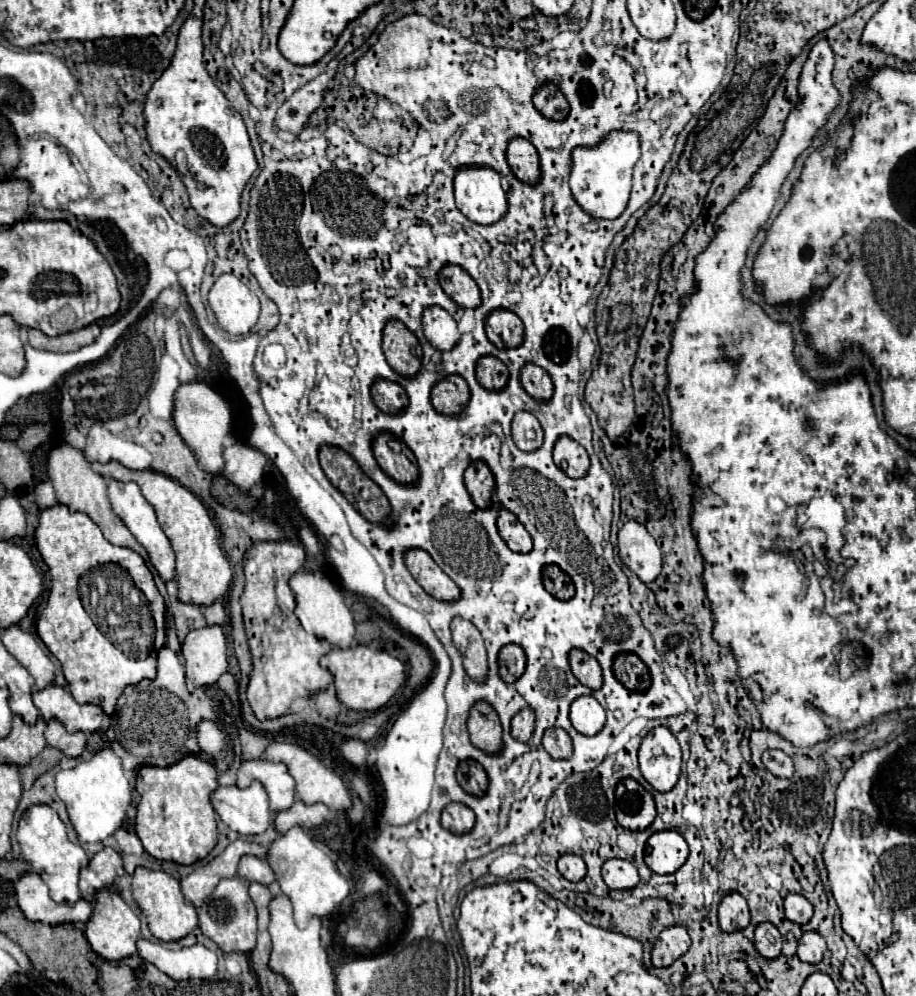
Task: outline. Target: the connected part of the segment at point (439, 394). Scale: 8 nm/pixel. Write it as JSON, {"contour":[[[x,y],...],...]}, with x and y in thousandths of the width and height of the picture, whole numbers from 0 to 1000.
{"contour":[[[491,376],[485,382],[476,384],[469,396],[472,406],[480,416],[502,416],[511,400],[513,400],[511,386],[500,376]]]}

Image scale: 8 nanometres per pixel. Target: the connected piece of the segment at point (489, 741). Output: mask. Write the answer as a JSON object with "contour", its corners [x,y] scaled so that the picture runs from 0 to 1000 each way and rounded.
{"contour":[[[524,703],[513,711],[511,717],[511,737],[513,745],[528,755],[544,755],[548,751],[548,729],[541,713]]]}

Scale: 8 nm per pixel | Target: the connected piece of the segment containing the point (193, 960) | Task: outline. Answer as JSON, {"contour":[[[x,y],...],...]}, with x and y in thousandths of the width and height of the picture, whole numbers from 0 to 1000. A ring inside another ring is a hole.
{"contour":[[[153,942],[148,952],[151,960],[157,966],[168,968],[175,976],[183,978],[190,984],[207,984],[207,982],[227,984],[229,980],[236,978],[238,960],[221,948],[186,954],[179,952],[175,946]]]}

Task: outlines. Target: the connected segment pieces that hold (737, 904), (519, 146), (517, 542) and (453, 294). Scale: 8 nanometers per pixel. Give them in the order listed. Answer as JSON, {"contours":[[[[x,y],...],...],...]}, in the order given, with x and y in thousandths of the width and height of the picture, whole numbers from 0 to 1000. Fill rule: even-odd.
{"contours":[[[[806,896],[793,898],[784,908],[784,924],[790,936],[803,936],[814,932],[819,926],[819,916],[812,900]]],[[[559,139],[552,147],[552,161],[566,181],[585,185],[590,179],[590,161],[585,149],[574,139]]],[[[546,512],[546,516],[544,516],[544,534],[546,534],[548,542],[555,546],[555,550],[559,554],[574,556],[574,554],[581,552],[579,536],[566,524],[566,520],[561,520],[561,516],[557,512]]],[[[487,265],[478,273],[478,283],[483,291],[504,309],[524,307],[524,289],[515,277],[500,265]]]]}

